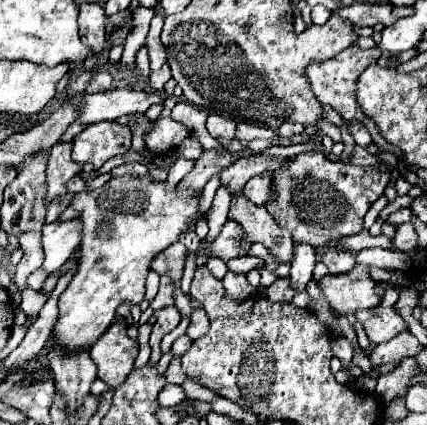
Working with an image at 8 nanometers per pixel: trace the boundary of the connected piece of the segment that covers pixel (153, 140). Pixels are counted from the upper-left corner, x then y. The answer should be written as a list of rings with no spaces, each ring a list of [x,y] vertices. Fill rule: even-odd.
[[[165,116],[151,122],[151,130],[145,134],[145,148],[153,154],[171,154],[189,134],[187,126]]]

